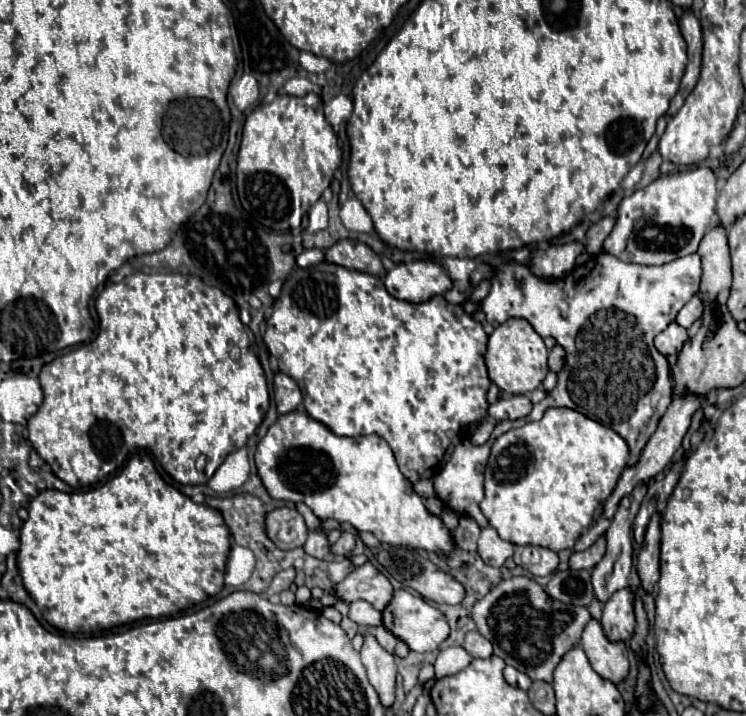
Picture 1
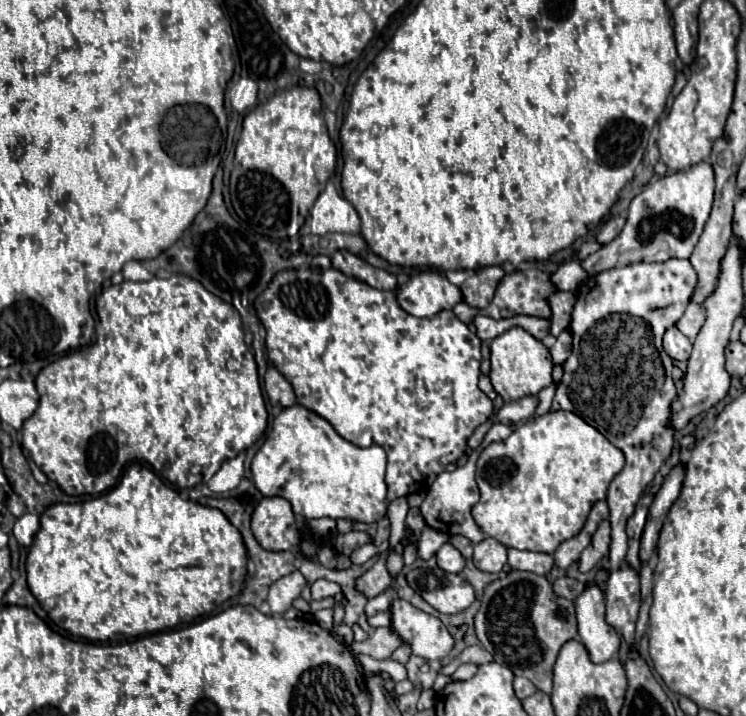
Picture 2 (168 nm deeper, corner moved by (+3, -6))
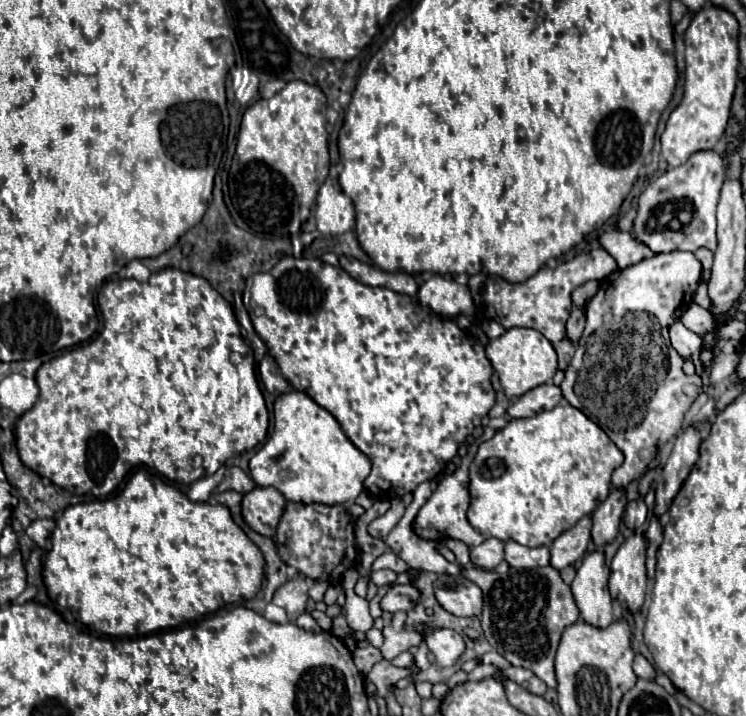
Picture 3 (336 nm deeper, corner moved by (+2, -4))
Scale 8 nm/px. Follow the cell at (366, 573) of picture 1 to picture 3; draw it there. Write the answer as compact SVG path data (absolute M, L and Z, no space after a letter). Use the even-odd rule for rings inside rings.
M377 570L371 574L371 580L375 582L375 586L385 586L385 584L393 584L397 578L397 574L393 570Z

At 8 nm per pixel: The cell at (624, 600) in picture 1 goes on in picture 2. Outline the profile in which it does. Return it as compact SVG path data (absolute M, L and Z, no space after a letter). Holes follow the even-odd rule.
M624 566L610 574L606 582L606 622L622 634L628 647L634 642L634 626L640 608L640 578Z

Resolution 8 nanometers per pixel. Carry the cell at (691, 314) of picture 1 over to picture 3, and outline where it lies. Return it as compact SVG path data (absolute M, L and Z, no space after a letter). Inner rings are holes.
M693 302L693 304L687 308L687 312L681 316L681 322L683 322L691 332L695 332L695 334L699 334L699 336L705 336L707 332L713 330L713 316L711 316L711 312L705 310L705 308L701 308L701 306L695 304L695 302Z

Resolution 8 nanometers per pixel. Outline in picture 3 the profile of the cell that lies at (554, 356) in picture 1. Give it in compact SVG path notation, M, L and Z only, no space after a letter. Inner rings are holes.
M575 308L567 320L567 338L577 342L579 336L583 334L583 328L585 328L585 308Z

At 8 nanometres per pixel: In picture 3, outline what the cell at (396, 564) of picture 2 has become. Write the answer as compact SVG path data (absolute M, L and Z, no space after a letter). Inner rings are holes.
M393 586L381 600L381 608L387 612L397 612L397 610L411 610L417 600L419 600L421 592L415 586Z

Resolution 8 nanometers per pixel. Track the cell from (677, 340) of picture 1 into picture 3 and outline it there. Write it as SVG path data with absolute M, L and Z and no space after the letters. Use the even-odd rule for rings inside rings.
M677 320L671 328L669 328L669 334L671 334L671 344L673 344L673 348L677 350L677 354L679 356L683 356L683 358L689 358L693 352L697 352L699 348L701 348L701 344L703 344L703 340L697 336L697 334L693 334L691 330L687 330L683 324L681 324L681 320Z

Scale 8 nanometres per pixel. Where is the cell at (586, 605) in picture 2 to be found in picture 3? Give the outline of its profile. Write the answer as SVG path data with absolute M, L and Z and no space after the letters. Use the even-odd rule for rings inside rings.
M595 550L583 558L575 580L571 582L571 592L577 600L581 618L599 628L605 628L613 620L613 598L607 580L609 568L605 564L605 554Z

